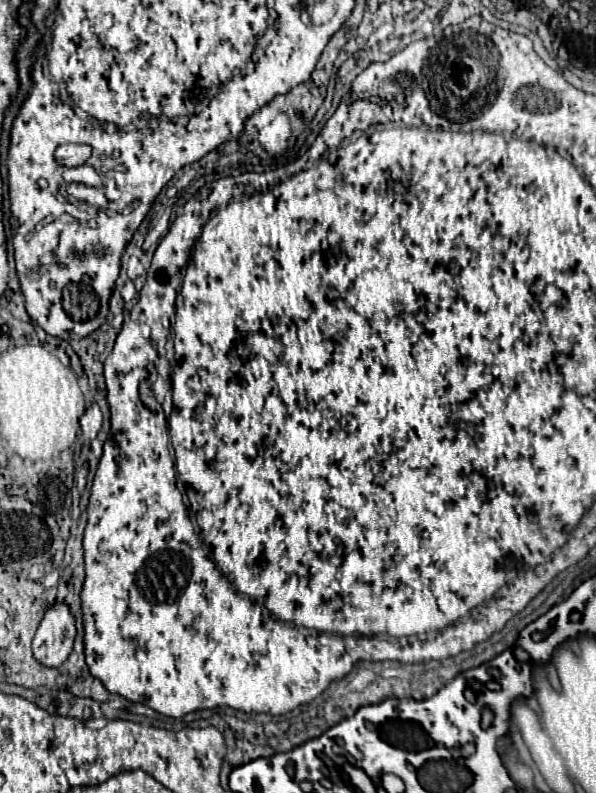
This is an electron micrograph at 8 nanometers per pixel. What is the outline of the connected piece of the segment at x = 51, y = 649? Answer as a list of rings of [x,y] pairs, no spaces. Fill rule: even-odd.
[[[64,603],[50,607],[34,635],[34,657],[46,667],[60,667],[72,651],[76,625],[70,609]]]

